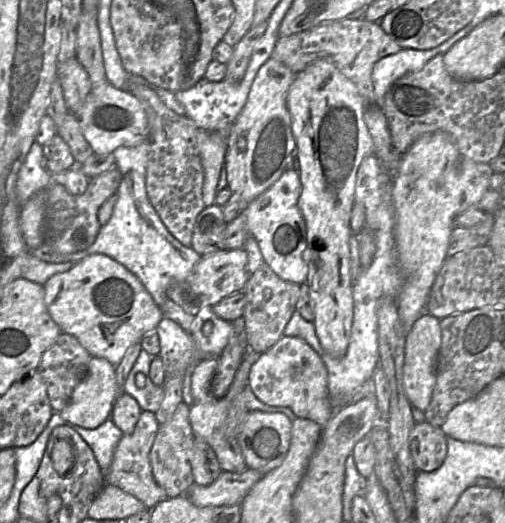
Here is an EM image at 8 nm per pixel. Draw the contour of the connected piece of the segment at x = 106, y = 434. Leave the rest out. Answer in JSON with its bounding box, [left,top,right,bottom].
[71,418,124,473]

